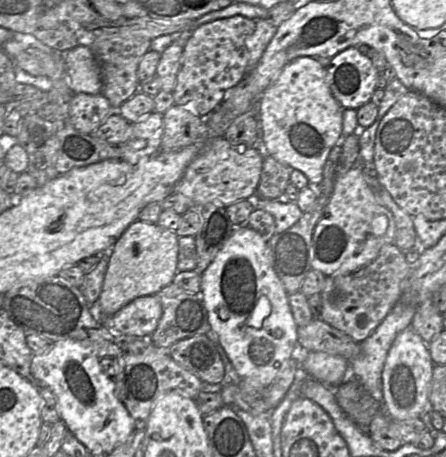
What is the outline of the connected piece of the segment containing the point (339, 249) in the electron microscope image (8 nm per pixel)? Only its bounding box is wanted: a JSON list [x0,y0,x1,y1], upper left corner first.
[311,163,394,277]

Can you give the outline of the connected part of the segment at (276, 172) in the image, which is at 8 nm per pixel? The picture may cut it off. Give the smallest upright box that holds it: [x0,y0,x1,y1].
[256,155,293,200]

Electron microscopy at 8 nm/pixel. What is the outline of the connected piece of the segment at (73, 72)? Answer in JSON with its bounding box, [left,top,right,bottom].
[65,46,102,95]

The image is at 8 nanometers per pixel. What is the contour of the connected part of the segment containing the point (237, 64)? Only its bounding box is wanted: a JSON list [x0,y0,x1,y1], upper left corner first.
[172,15,256,117]

